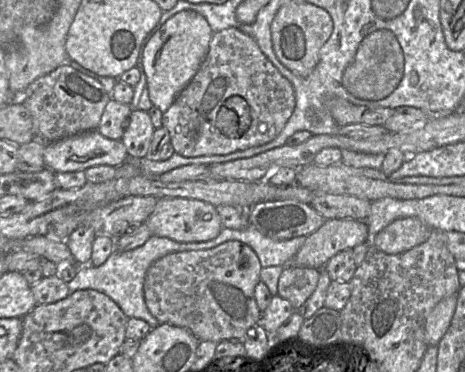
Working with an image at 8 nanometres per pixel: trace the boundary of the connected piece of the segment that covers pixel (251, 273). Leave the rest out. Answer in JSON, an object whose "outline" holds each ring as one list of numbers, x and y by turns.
{"outline":[[226,241,208,250,170,253,155,261,147,270,143,291,149,312,160,324,167,323,190,331,199,341,238,339,244,345,247,331,259,324,261,312,254,291,261,281,262,266,251,247,240,241]]}

